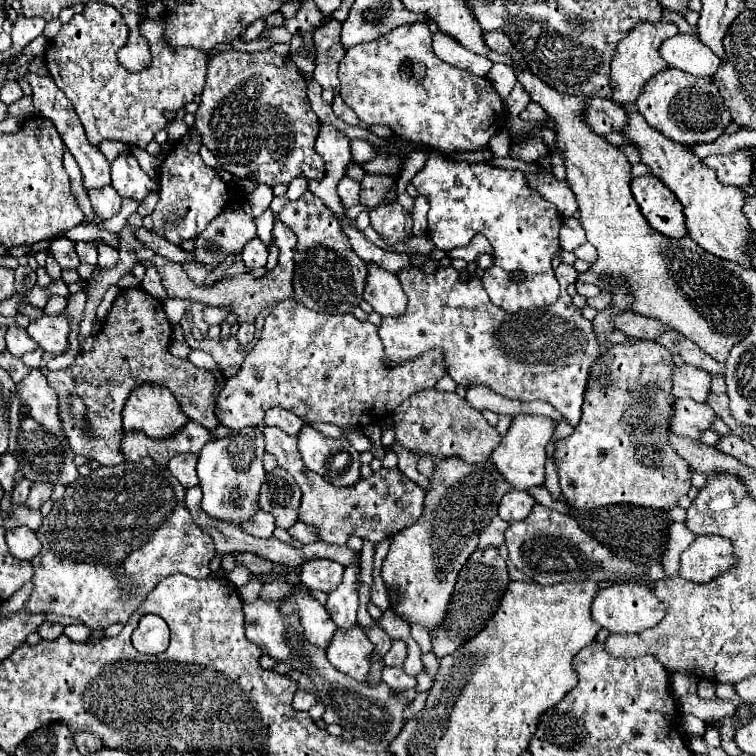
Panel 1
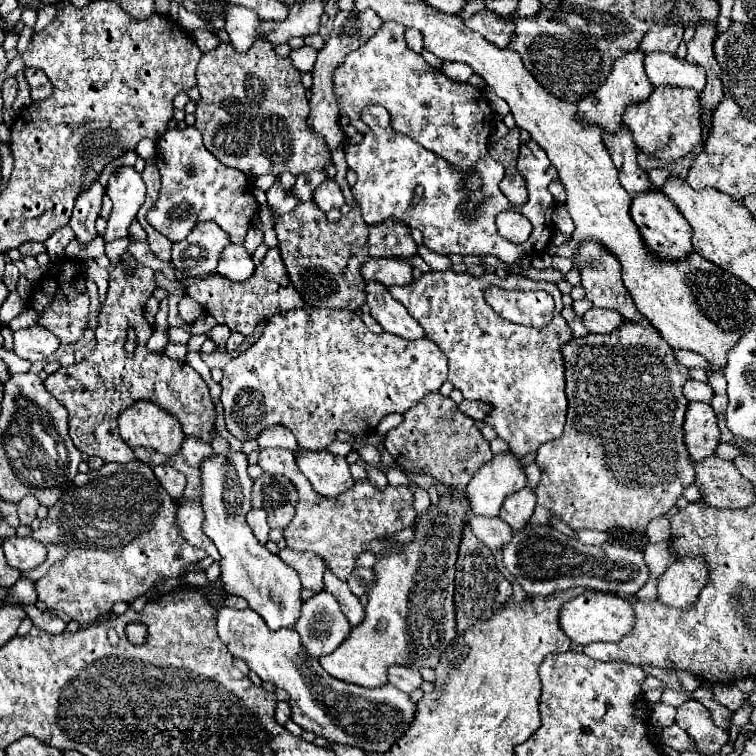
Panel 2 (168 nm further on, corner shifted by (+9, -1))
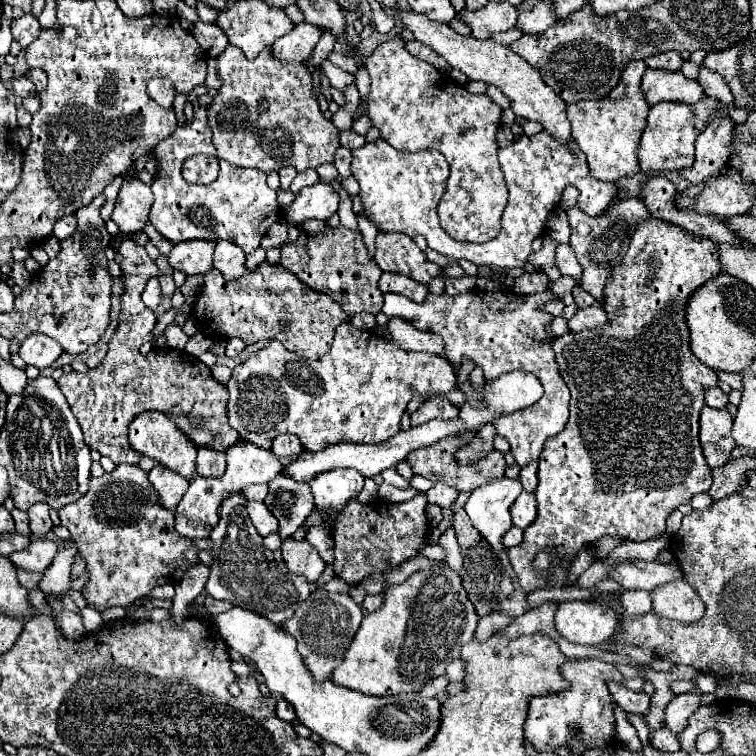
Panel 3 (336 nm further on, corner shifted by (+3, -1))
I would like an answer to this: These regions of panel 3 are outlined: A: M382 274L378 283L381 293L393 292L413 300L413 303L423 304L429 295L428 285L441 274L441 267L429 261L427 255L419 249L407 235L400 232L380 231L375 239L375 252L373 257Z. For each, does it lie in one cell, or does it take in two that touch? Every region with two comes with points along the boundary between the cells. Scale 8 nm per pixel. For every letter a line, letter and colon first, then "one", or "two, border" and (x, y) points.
A: two, border (382, 272), (392, 271), (397, 274), (406, 275), (427, 285)

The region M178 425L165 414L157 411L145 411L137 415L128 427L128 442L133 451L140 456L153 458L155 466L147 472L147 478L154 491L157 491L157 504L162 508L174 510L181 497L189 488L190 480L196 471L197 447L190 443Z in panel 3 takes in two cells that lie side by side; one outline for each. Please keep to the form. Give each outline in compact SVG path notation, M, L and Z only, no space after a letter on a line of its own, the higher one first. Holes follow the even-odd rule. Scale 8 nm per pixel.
M145 411L137 415L128 427L128 442L133 451L140 456L149 456L165 468L183 476L185 481L190 481L196 471L197 447L190 443L178 425L165 414L157 411Z
M156 463L150 472L147 472L147 478L154 491L157 491L157 504L168 510L174 510L177 507L190 485L190 482L185 481L183 476L159 463Z

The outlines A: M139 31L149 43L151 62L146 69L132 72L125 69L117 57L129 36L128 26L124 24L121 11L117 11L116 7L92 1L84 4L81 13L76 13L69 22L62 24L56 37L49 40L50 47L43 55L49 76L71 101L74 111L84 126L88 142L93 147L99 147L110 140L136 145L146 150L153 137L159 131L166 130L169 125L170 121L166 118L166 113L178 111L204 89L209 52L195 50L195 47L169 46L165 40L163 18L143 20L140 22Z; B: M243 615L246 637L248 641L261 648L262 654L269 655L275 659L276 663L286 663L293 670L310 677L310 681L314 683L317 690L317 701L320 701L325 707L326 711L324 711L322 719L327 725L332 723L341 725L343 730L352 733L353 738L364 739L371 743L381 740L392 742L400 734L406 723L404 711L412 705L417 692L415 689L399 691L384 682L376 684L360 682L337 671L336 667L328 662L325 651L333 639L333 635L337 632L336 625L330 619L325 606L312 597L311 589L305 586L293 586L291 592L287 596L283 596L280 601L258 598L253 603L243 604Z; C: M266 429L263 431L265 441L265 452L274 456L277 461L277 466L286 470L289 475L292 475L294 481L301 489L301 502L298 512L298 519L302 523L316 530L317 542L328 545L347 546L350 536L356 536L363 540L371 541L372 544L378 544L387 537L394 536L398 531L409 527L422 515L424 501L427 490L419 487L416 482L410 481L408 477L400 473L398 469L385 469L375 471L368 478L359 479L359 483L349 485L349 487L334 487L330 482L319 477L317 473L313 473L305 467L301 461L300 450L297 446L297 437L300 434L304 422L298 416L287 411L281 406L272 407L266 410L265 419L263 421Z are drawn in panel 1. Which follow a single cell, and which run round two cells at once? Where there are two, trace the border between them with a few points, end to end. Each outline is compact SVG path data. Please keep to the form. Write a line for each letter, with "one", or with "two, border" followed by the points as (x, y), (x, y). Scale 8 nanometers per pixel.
A: one
B: two, border (280, 601), (278, 609), (286, 615), (294, 614), (304, 636), (324, 650)
C: two, border (266, 427), (275, 426), (296, 438)

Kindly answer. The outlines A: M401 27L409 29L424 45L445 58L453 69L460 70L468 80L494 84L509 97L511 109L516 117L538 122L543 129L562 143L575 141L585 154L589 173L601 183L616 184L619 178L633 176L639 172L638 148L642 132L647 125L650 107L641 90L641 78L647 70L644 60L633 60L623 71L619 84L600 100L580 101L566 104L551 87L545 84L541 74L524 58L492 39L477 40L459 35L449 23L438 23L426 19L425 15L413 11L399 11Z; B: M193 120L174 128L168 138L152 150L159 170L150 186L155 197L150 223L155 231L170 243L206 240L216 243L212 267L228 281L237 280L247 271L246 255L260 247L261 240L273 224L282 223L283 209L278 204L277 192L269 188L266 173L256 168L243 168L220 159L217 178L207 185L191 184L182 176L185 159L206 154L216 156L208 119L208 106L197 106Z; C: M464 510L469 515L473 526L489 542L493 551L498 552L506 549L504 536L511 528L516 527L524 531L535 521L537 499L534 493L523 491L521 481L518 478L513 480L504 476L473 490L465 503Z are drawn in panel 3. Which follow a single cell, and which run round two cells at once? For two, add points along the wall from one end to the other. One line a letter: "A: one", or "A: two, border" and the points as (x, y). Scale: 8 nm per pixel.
A: two, border (566, 104), (565, 114), (569, 123), (571, 140)
B: two, border (215, 242), (220, 240), (232, 242), (246, 254)
C: two, border (522, 490), (509, 508), (514, 526)

